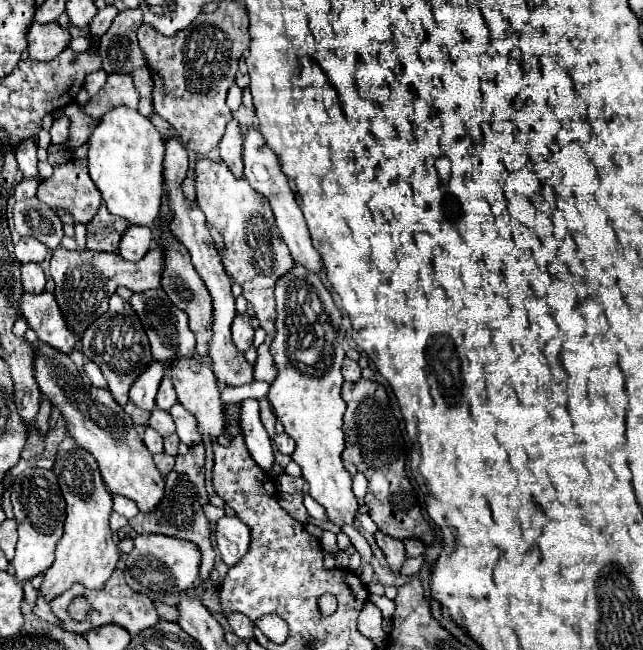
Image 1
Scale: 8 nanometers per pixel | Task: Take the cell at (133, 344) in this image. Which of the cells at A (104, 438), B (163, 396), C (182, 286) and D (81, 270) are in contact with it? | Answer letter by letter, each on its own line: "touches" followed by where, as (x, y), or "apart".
A: touches (114, 398)
B: apart
C: apart
D: touches (98, 316)

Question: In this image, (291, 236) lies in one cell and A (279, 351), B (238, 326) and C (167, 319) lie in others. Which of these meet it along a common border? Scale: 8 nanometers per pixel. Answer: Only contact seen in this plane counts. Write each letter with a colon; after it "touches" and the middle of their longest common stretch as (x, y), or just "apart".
A: touches (307, 267)
B: apart
C: apart

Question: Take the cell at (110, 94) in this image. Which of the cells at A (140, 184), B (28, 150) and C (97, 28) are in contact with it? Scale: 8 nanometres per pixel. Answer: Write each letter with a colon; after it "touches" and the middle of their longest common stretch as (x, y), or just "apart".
A: touches (118, 106)
B: apart
C: apart

